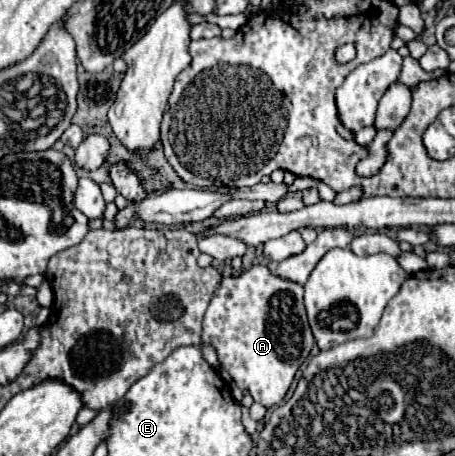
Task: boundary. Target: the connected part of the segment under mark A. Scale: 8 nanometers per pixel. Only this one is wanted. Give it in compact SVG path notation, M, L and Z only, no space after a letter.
M253 265L249 271L237 277L223 277L215 297L207 307L201 339L203 343L213 343L221 367L231 375L231 379L237 383L239 389L249 391L251 397L265 407L279 405L295 377L295 371L315 345L303 305L303 287L293 281L279 279L263 265Z

